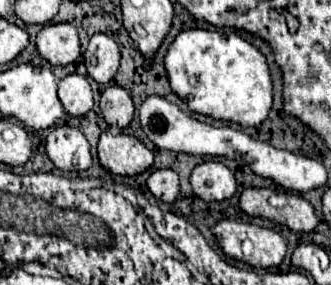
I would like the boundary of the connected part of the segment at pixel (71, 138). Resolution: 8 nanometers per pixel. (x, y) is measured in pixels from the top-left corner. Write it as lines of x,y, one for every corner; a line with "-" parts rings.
58,126
48,134
46,154
60,170
88,170
92,164
86,136
72,126

